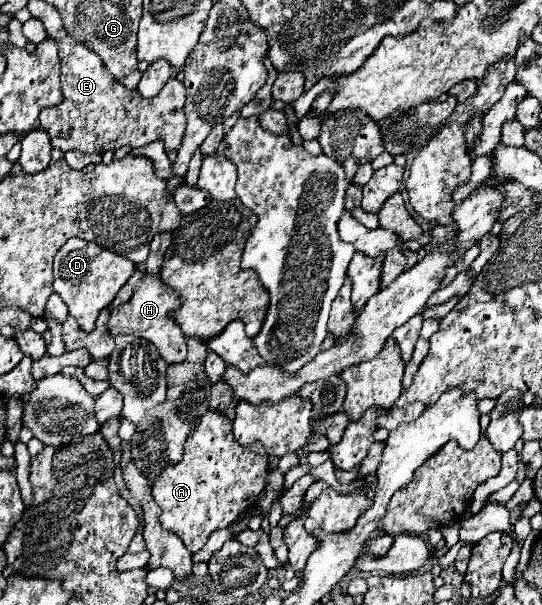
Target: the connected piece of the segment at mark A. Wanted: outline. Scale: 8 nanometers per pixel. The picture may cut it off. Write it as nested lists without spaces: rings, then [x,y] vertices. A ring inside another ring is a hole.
[[[207,411],[201,417],[201,421],[197,423],[197,427],[191,431],[191,435],[187,437],[183,459],[177,465],[167,467],[159,475],[159,479],[153,483],[153,499],[163,509],[163,513],[159,517],[161,525],[165,529],[173,531],[175,535],[179,535],[191,553],[199,551],[215,529],[225,529],[245,509],[255,507],[259,493],[265,489],[267,471],[269,471],[267,469],[267,453],[263,451],[263,447],[239,445],[231,433],[231,421],[217,411]]]

